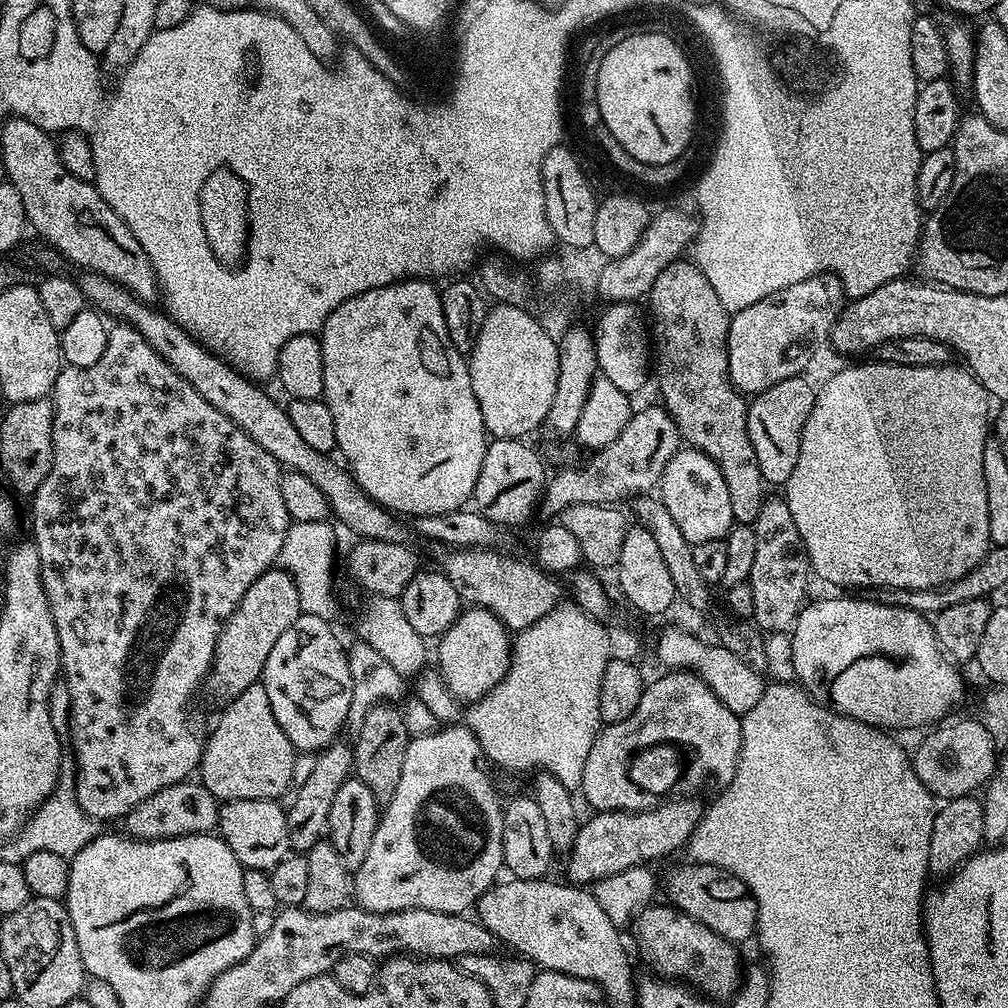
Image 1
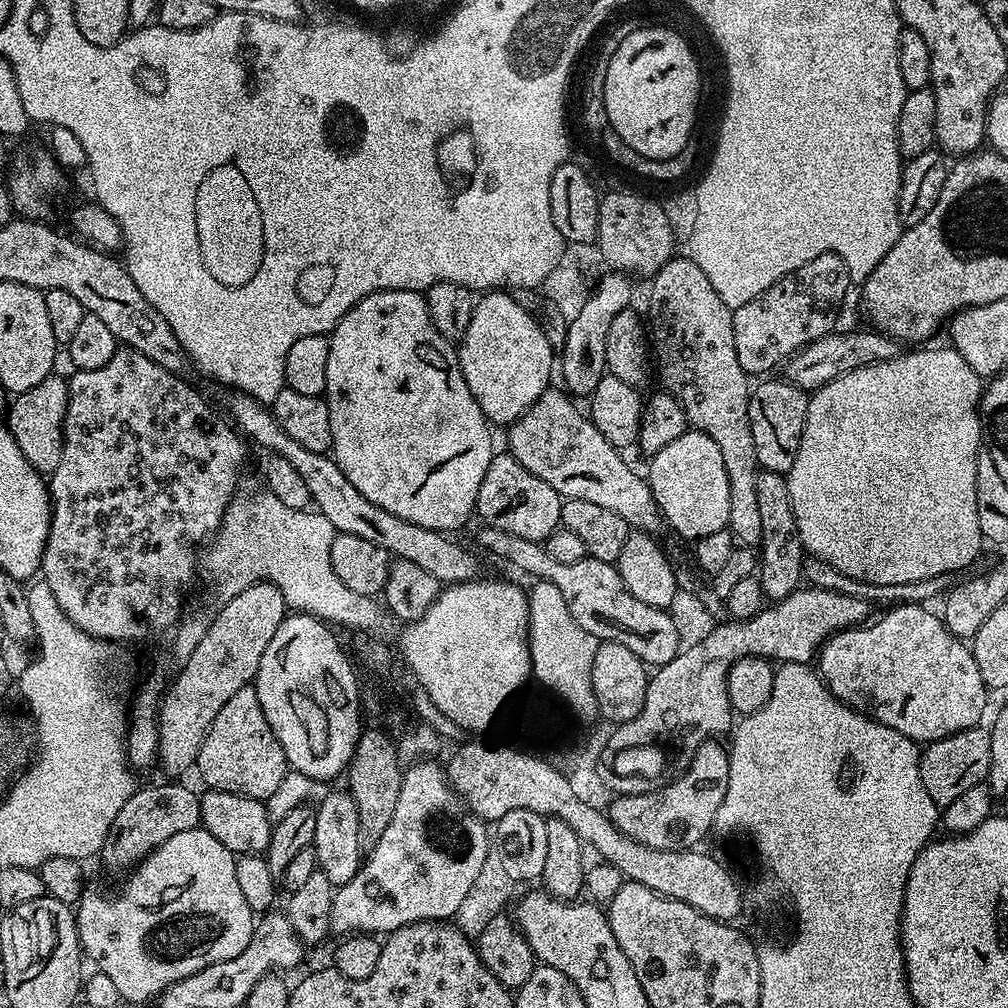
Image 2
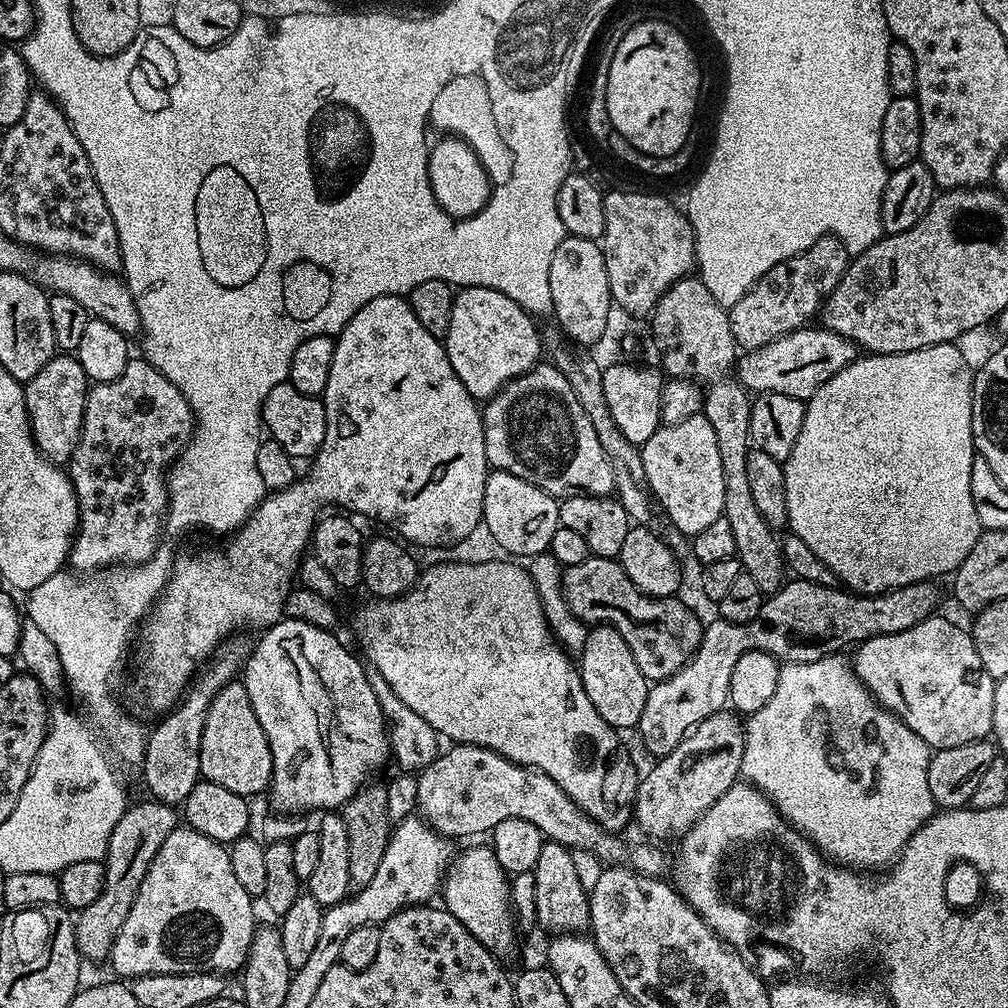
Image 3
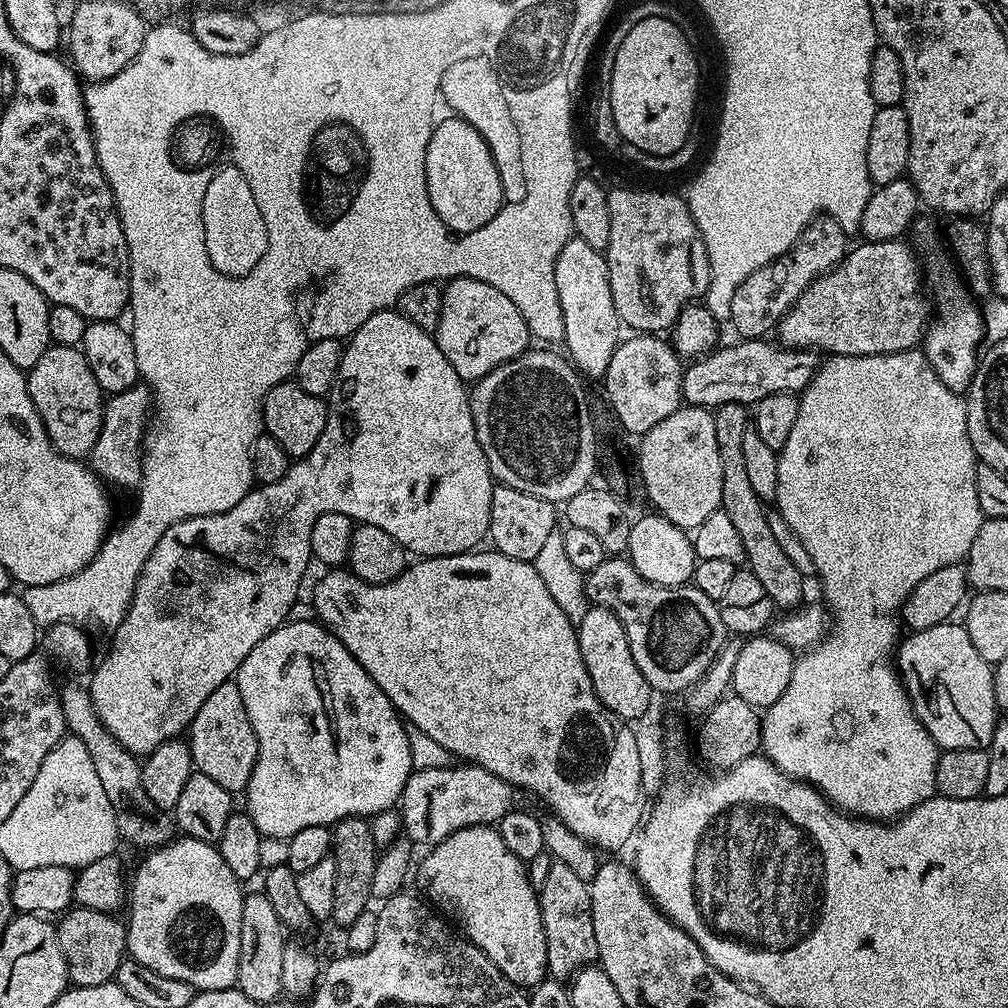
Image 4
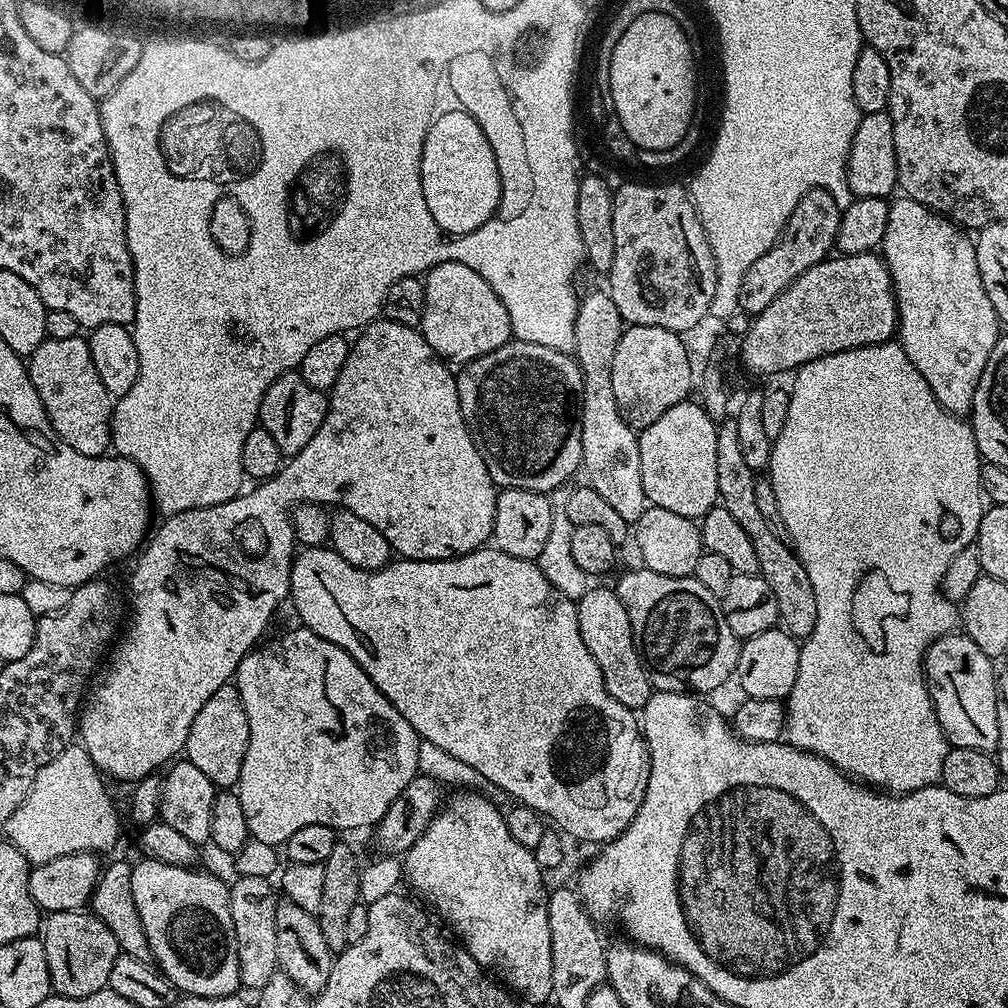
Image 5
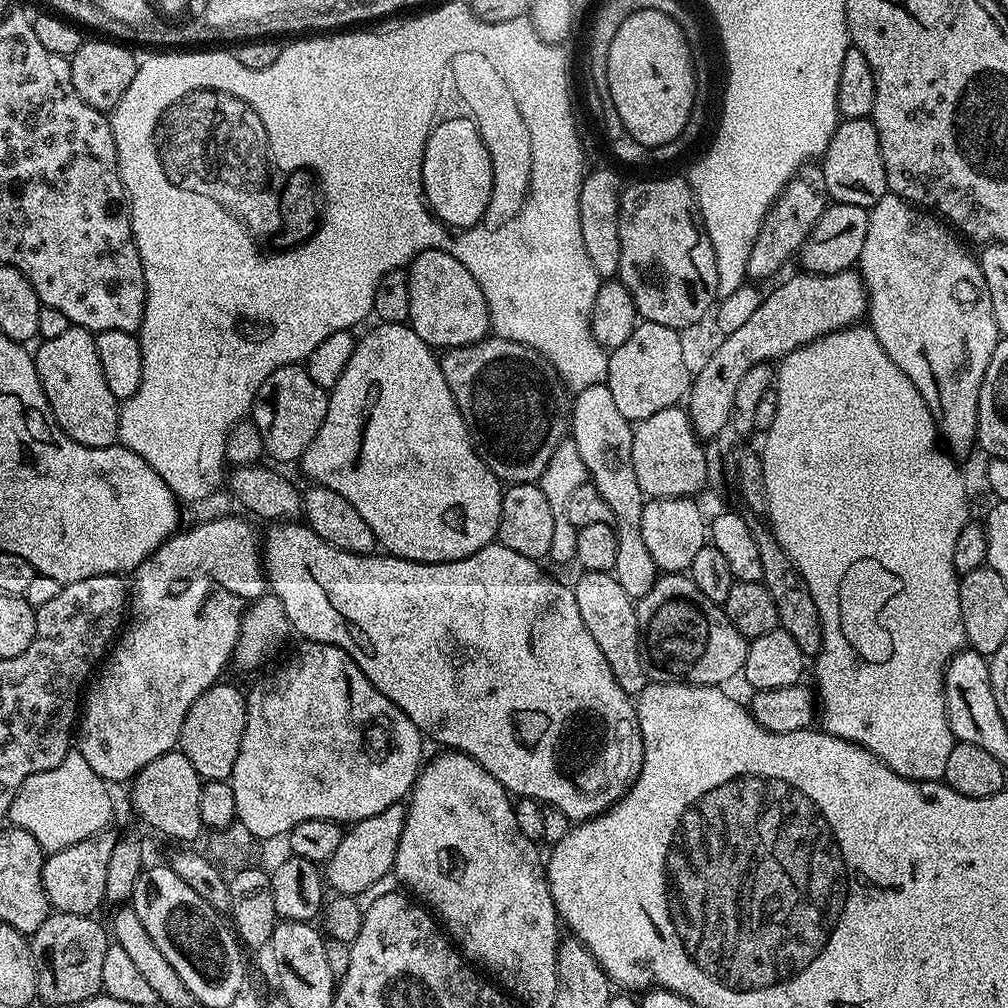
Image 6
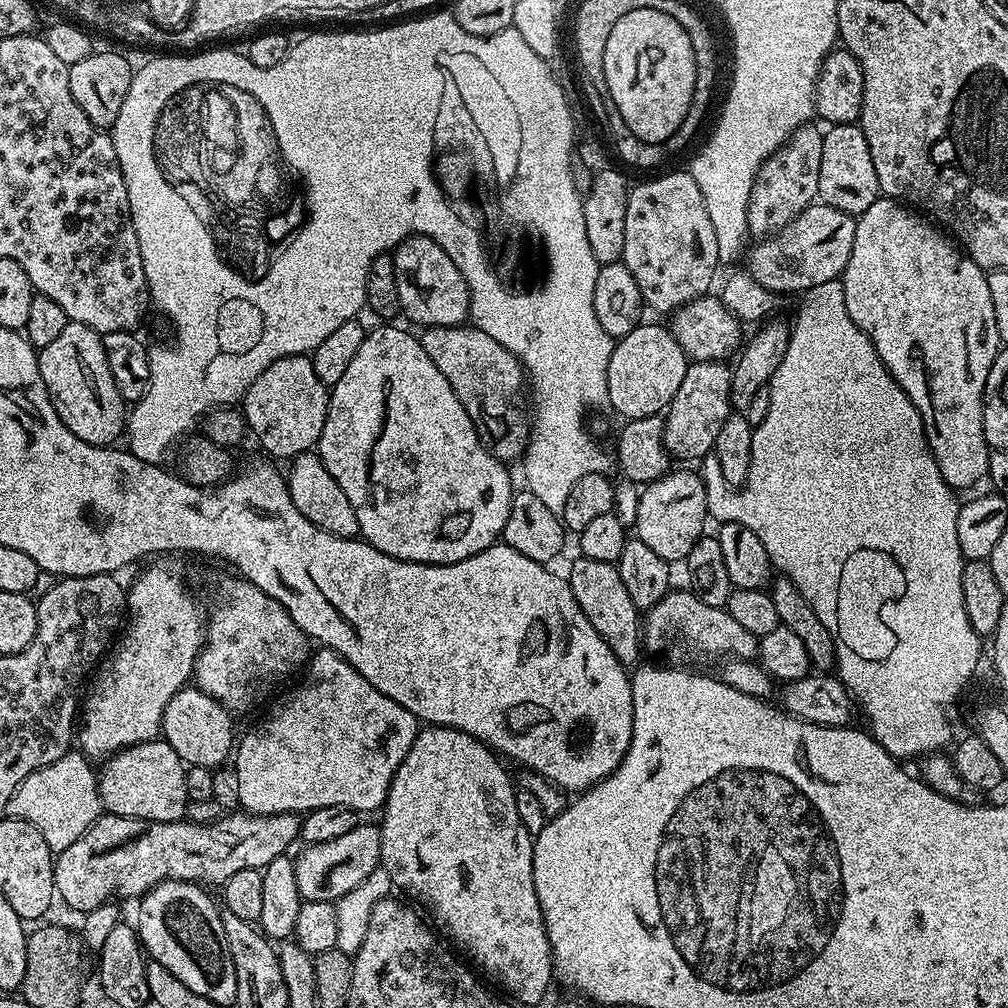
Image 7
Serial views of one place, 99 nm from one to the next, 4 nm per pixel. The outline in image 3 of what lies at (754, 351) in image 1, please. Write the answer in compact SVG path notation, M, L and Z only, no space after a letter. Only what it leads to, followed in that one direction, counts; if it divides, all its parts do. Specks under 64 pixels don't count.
M823 236L818 238L818 242L814 242L814 246L810 246L799 256L775 264L769 272L762 274L760 281L750 291L742 294L742 298L738 298L738 302L734 302L734 306L728 309L730 330L734 330L737 345L744 350L761 348L786 334L797 332L798 329L805 327L811 321L808 319L815 312L817 315L823 309L825 300L838 286L849 263L850 253L846 250L844 243L836 236Z

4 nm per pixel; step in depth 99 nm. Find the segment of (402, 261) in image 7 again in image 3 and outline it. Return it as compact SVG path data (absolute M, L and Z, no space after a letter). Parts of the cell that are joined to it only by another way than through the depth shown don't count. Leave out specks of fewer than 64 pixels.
M460 288L456 292L454 310L450 312L450 326L442 338L442 343L450 358L450 366L454 366L454 374L462 378L462 386L466 386L466 390L478 402L491 400L504 385L526 374L542 360L537 321L525 312L522 306L518 306L518 302L489 288Z

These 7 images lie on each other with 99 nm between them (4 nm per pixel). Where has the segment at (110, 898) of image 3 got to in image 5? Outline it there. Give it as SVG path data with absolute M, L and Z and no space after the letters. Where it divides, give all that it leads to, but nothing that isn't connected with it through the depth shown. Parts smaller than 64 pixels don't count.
M91 911L50 912L42 920L42 939L46 950L46 966L50 966L52 991L66 998L86 998L108 988L110 969L122 955L118 938L110 926Z

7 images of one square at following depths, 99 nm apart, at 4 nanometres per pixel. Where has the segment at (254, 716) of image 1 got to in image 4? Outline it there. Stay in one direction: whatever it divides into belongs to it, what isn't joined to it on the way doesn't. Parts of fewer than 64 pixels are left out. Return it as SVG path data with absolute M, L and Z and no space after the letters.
M235 682L218 686L206 702L194 714L192 727L186 736L188 749L192 752L195 771L206 774L218 786L233 794L243 793L250 782L250 774L258 758L258 738L250 718L246 715L246 706L242 702L242 690Z

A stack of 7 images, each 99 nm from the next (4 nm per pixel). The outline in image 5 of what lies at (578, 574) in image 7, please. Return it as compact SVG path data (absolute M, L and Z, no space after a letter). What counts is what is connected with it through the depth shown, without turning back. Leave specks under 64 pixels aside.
M596 586L589 587L588 592L575 601L575 605L582 642L586 644L586 650L590 652L594 662L598 662L598 670L602 670L602 682L610 698L614 698L614 702L622 702L622 706L633 710L644 709L654 689L643 668L642 658L636 652L626 606L622 606L618 594L611 587Z

